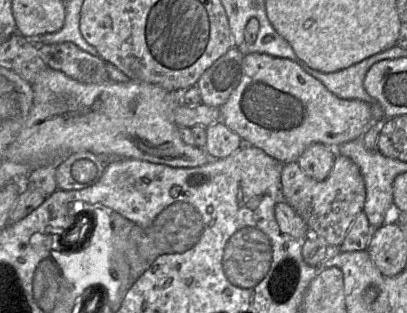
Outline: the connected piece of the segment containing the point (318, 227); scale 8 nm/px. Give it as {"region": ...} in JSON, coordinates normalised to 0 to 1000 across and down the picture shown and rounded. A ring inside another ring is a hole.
{"region":[[[828,492],[821,527],[799,575],[781,578],[757,562],[732,518],[698,524],[693,543],[693,636],[708,645],[754,712],[767,751],[794,760],[808,783],[835,789],[875,690],[894,674],[899,597],[880,527],[860,505]]]}

